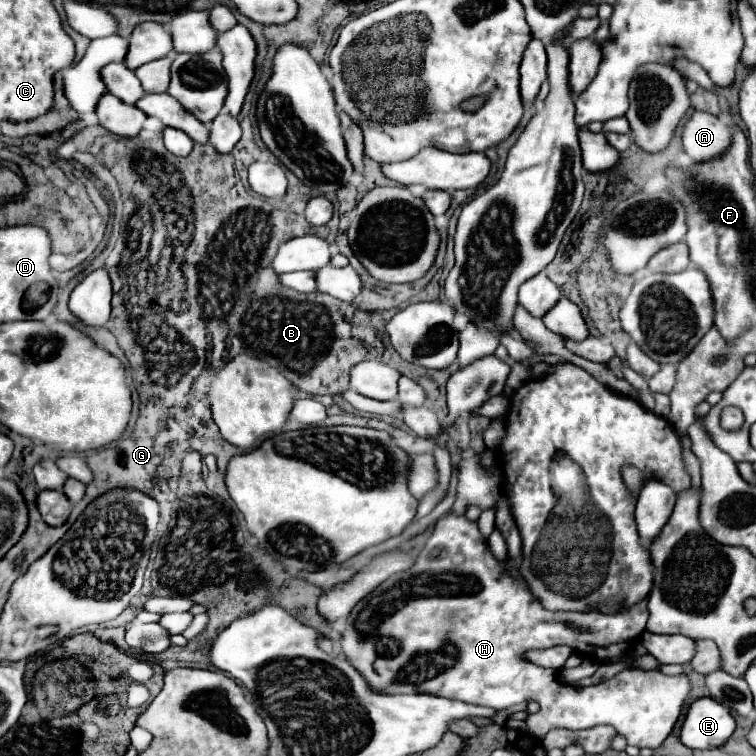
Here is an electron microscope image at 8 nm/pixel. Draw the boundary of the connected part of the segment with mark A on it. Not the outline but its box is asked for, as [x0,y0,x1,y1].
[682,111,732,163]

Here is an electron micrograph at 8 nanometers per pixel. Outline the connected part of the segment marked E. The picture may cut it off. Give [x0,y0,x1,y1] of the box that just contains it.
[680,697,736,749]

